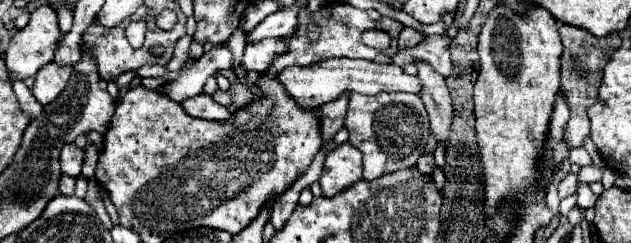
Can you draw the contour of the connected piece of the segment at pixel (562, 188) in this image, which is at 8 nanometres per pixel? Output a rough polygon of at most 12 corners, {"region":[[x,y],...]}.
{"region":[[569,175],[559,183],[559,197],[573,195],[577,175]]}

